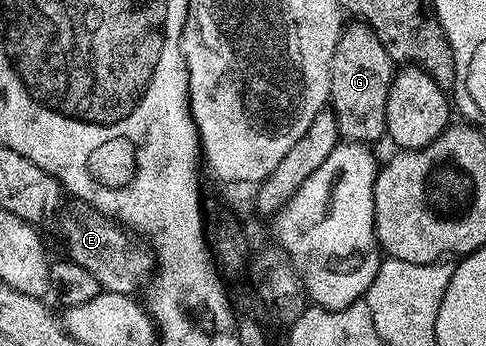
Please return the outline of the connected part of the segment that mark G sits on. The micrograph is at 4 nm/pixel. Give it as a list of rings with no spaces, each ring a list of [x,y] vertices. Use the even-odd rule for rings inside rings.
[[[349,22],[342,27],[341,37],[335,46],[335,54],[331,54],[331,82],[329,83],[329,104],[331,111],[335,114],[335,122],[337,123],[337,131],[346,141],[349,142],[370,142],[369,140],[377,140],[380,136],[386,135],[385,130],[385,102],[389,93],[390,82],[395,75],[395,61],[389,57],[387,50],[383,46],[383,42],[379,42],[379,38],[373,33],[373,29],[364,22]]]

